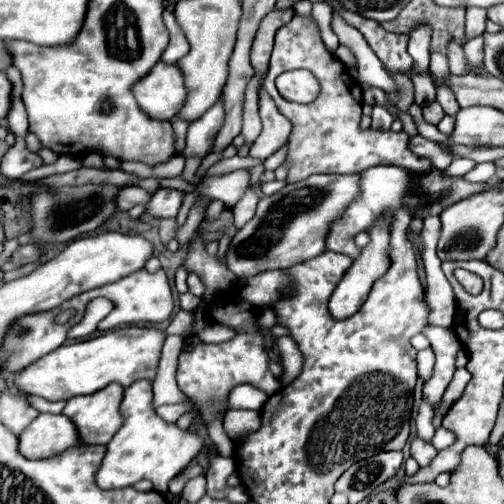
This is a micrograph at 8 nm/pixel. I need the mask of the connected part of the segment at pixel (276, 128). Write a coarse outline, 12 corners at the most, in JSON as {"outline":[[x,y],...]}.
{"outline":[[258,92],[262,134],[250,156],[266,160],[286,144],[292,124],[274,100]]}

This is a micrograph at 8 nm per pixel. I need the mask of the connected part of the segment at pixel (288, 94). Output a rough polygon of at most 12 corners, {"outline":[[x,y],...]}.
{"outline":[[278,76],[282,98],[308,104],[320,94],[316,78]]}

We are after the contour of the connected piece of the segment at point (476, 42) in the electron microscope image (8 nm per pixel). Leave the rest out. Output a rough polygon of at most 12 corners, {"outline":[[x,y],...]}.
{"outline":[[476,36],[464,44],[470,66],[482,64],[484,38]]}

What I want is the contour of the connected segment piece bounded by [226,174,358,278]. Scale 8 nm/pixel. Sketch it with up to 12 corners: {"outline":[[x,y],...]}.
{"outline":[[312,174],[258,202],[226,266],[238,278],[322,254],[358,174]]}

